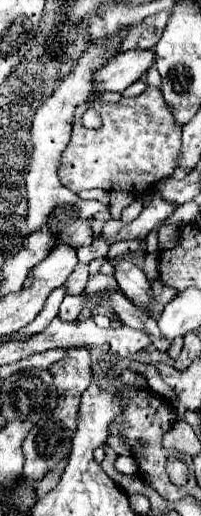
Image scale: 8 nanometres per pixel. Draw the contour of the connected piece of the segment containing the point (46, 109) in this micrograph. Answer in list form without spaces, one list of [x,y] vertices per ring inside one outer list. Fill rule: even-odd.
[[[113,34],[113,36],[105,36],[101,40],[93,40],[89,44],[89,48],[81,54],[77,66],[71,70],[71,74],[61,82],[61,86],[41,104],[41,108],[37,110],[35,118],[33,118],[33,126],[31,126],[31,170],[27,174],[27,196],[29,196],[29,214],[27,214],[27,226],[31,230],[39,230],[45,222],[45,218],[53,212],[55,204],[68,204],[75,205],[79,208],[79,216],[83,219],[90,220],[95,217],[96,214],[109,209],[108,205],[104,205],[99,201],[94,200],[82,200],[71,192],[69,188],[65,190],[67,194],[63,194],[63,184],[59,182],[59,176],[57,176],[57,170],[59,170],[59,160],[61,160],[61,154],[63,150],[67,148],[69,144],[69,138],[71,138],[71,124],[73,124],[73,114],[75,114],[75,108],[79,104],[85,104],[91,100],[91,96],[99,94],[95,88],[93,88],[93,80],[95,80],[95,72],[99,72],[109,60],[111,56],[115,56],[119,50],[119,44],[121,44],[123,36],[121,34]]]

